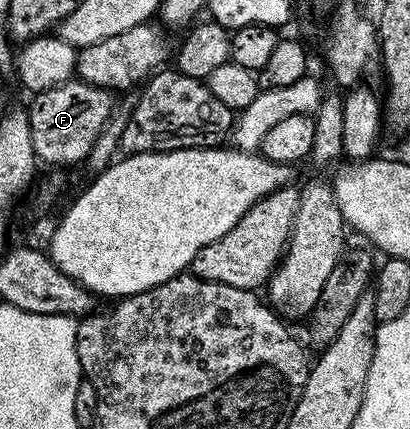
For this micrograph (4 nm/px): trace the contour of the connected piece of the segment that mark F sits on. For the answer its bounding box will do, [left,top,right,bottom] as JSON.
[28,78,116,166]

